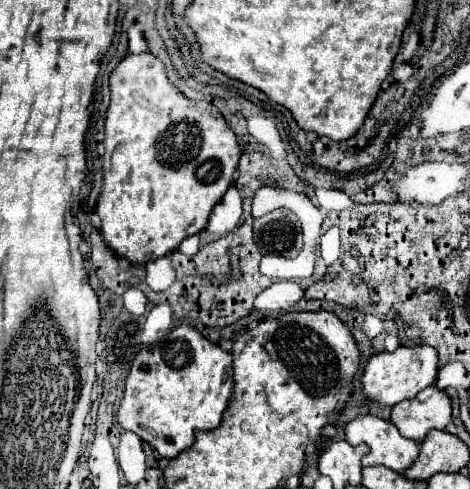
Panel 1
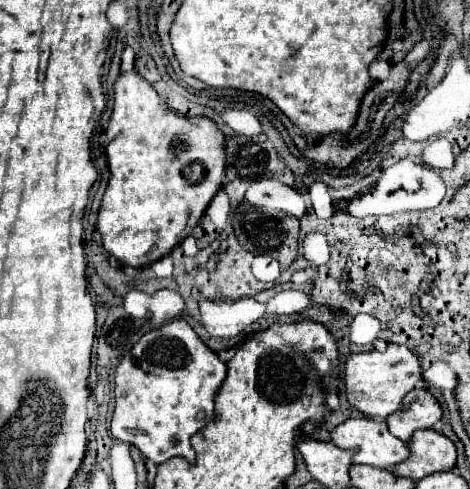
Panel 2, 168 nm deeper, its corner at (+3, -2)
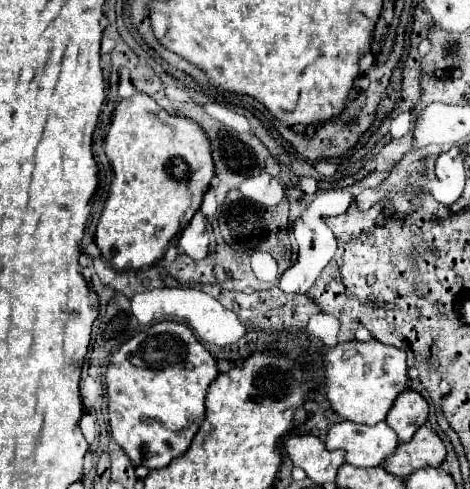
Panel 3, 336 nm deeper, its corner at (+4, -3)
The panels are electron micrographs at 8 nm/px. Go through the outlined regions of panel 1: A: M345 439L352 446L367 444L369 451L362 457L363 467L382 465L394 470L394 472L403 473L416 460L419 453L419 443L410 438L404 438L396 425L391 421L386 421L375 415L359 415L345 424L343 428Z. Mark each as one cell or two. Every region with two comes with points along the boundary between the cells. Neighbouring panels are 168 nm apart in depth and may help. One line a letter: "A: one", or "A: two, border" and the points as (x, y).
A: one

